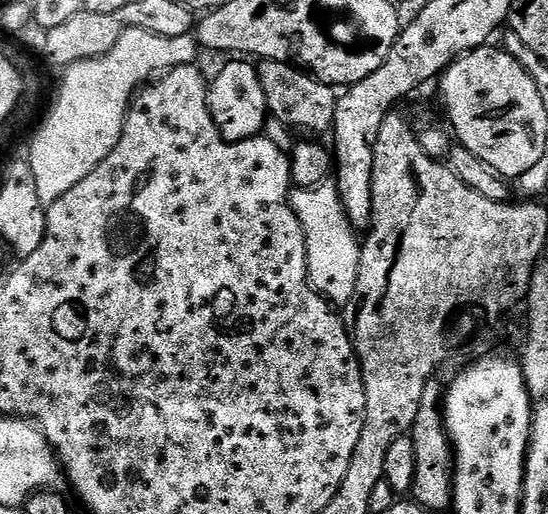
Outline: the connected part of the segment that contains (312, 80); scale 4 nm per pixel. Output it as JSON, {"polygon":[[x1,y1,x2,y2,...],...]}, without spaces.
{"polygon":[[261,59,257,63,260,76,260,88,264,88,266,109,278,122,286,126,295,126,298,130,311,130,311,135,329,135,334,129,336,104,340,97,335,87,328,86,319,78,289,62]]}

